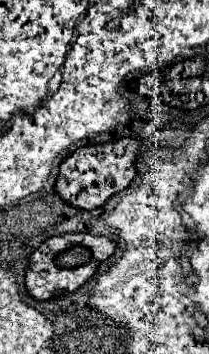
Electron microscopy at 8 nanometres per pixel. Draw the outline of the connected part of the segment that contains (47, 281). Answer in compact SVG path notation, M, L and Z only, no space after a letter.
M72 232L48 238L30 260L26 268L26 288L38 300L50 300L62 296L64 292L76 292L84 286L100 268L104 260L116 254L116 244L106 236L94 236L88 232Z

